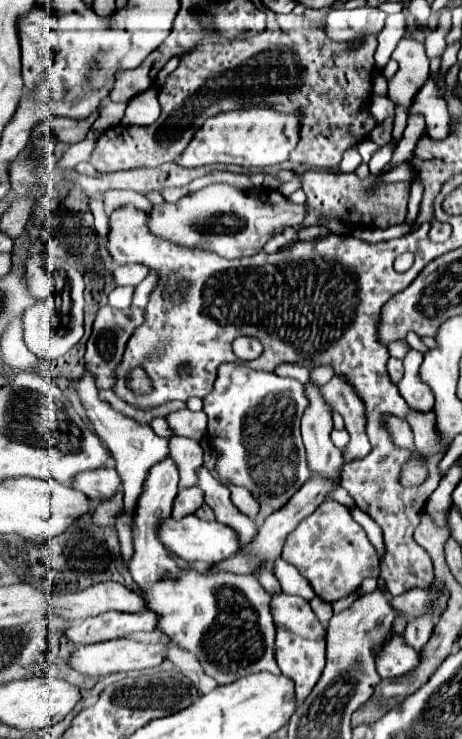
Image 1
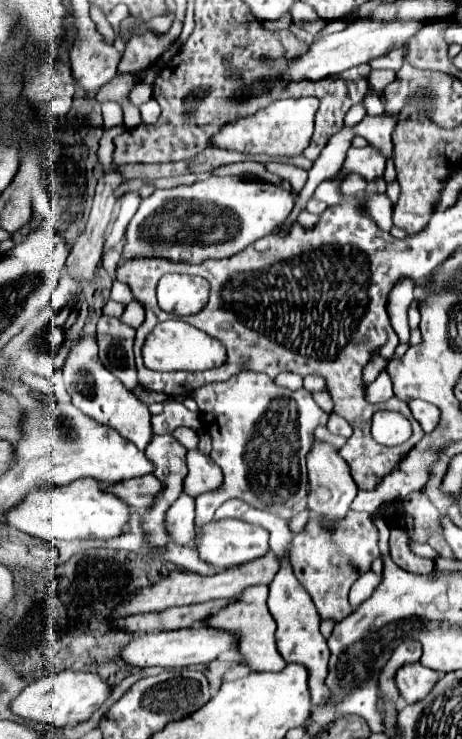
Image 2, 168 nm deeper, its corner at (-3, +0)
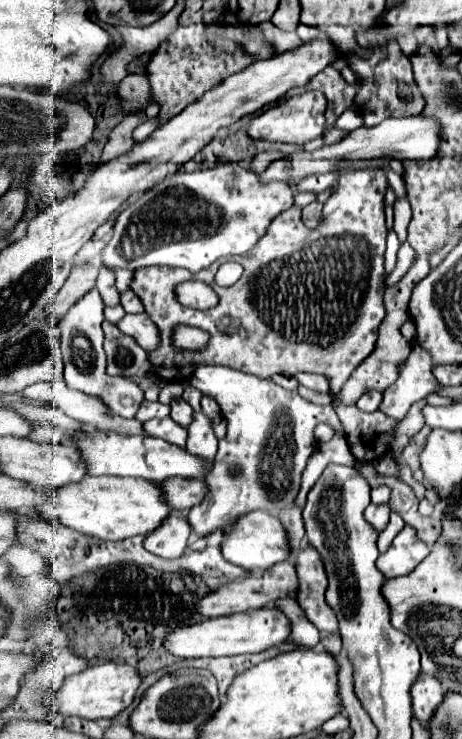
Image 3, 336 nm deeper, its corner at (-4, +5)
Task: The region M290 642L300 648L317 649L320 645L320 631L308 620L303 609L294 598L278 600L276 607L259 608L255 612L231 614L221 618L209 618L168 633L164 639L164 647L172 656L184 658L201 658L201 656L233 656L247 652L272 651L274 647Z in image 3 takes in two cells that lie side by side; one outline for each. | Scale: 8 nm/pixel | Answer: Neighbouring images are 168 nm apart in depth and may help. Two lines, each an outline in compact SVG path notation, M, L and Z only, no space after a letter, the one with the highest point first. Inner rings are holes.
M283 598L278 600L276 607L279 608L279 611L284 612L291 622L290 642L298 645L300 648L319 648L320 631L308 620L296 599Z
M278 607L259 608L255 612L231 614L221 618L209 618L168 633L164 647L172 656L184 658L201 658L201 656L233 656L247 652L272 651L274 647L288 642L291 634L291 622Z

